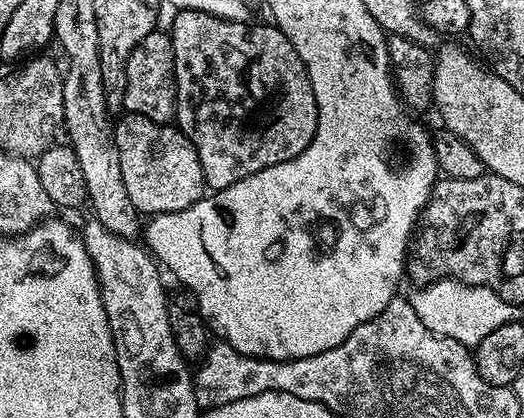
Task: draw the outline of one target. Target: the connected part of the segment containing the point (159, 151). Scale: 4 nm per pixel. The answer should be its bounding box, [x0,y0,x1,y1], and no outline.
[113,112,205,213]

